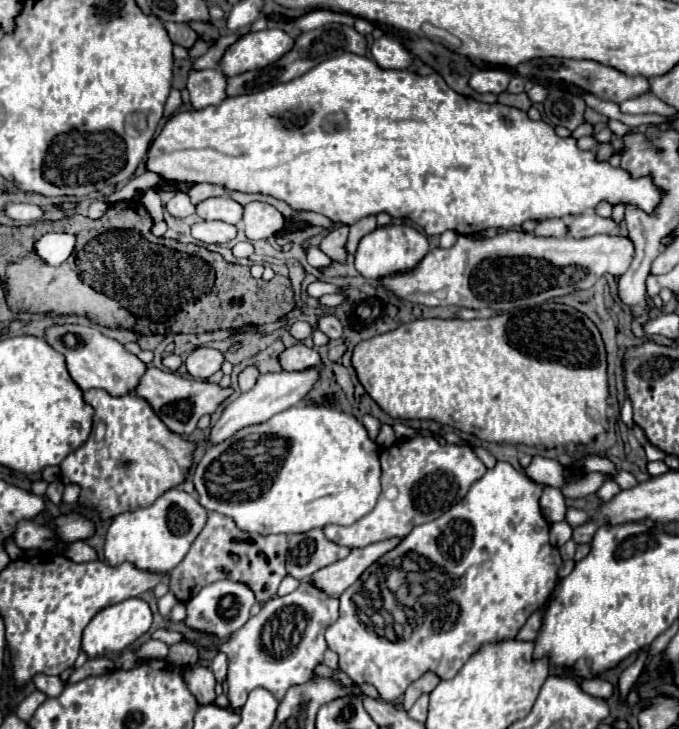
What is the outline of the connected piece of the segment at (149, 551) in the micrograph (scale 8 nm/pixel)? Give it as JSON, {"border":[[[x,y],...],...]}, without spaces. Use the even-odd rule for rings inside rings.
{"border":[[[173,488],[159,496],[151,506],[113,518],[105,540],[105,558],[111,566],[131,562],[141,570],[169,572],[185,558],[205,522],[207,510],[197,502],[197,498],[187,494],[183,488]]]}

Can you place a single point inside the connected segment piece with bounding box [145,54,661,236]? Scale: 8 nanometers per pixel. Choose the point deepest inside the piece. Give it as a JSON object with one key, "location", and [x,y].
{"location":[348,139]}

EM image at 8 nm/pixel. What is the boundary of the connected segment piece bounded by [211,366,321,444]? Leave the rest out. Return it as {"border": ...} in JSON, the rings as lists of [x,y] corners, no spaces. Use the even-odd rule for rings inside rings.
{"border":[[[311,366],[309,370],[301,370],[301,372],[269,372],[269,374],[261,374],[257,384],[241,394],[237,400],[233,400],[221,414],[219,422],[213,424],[211,428],[211,444],[219,444],[223,440],[227,440],[229,436],[233,436],[237,430],[249,426],[249,424],[259,424],[269,420],[273,414],[287,410],[289,406],[299,404],[315,386],[315,382],[319,380],[321,370],[317,366]]]}

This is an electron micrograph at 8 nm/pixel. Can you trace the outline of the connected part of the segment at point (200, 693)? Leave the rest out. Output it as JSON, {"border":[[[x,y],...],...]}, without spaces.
{"border":[[[187,666],[185,668],[185,682],[201,706],[215,702],[215,676],[209,668]]]}

